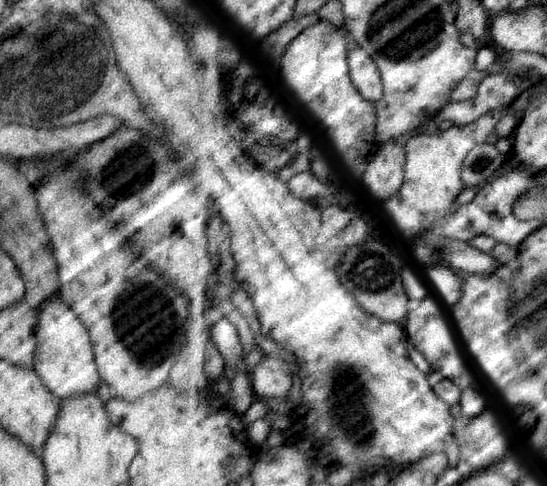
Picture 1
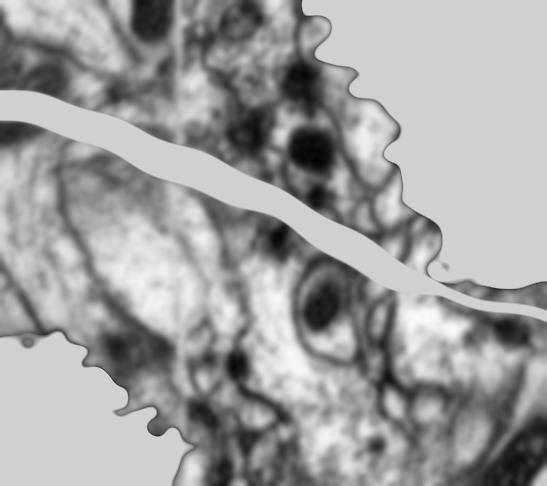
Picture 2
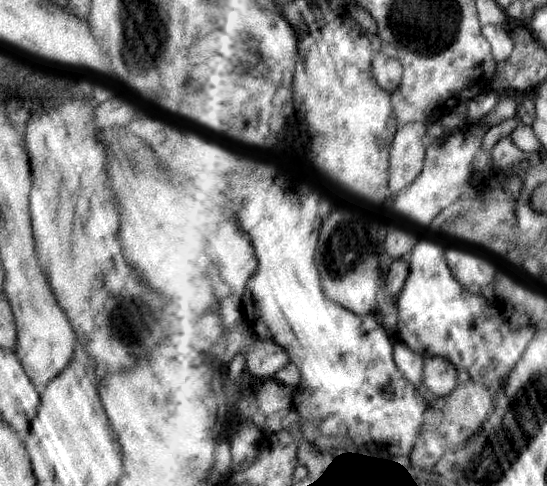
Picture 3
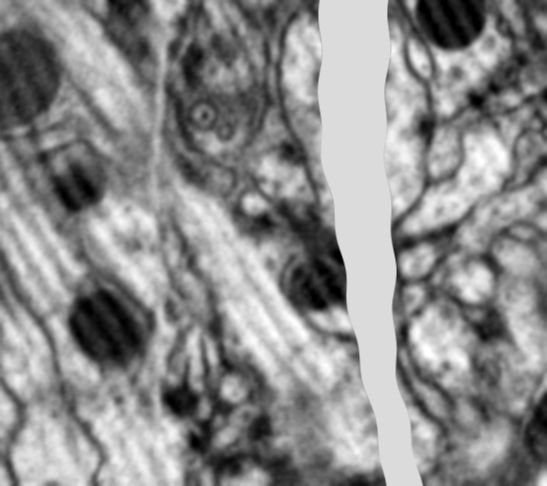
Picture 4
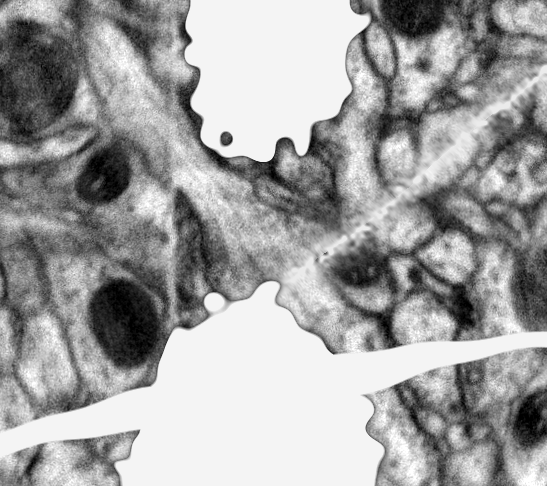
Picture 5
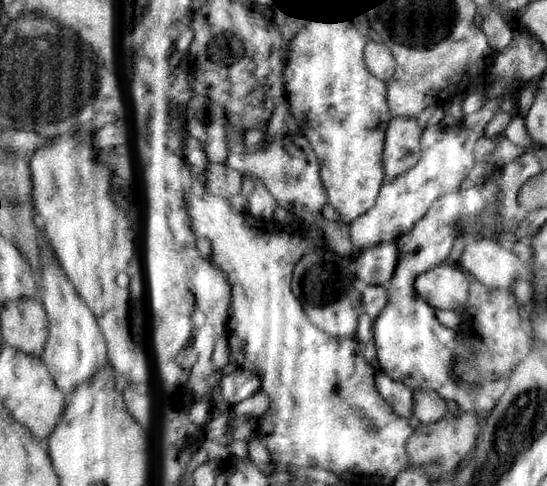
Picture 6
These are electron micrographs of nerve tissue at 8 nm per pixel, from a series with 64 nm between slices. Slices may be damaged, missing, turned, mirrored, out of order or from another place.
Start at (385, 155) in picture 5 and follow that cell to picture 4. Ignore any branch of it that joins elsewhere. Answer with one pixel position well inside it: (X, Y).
(445, 152)

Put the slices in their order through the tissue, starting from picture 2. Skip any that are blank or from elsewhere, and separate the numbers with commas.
2, 3, 6, 4, 1, 5

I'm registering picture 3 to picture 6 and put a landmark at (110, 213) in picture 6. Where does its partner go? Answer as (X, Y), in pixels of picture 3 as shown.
(96, 200)

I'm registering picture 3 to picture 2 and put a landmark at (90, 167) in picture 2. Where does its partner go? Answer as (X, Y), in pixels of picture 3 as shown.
(130, 128)

